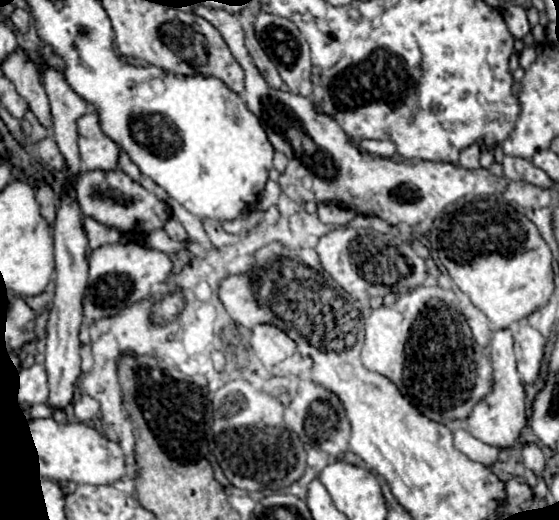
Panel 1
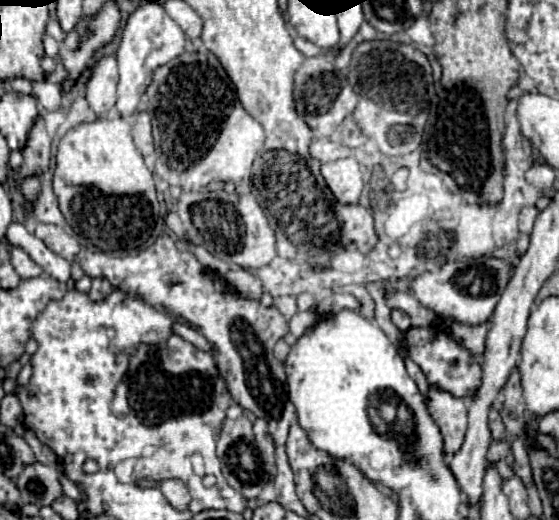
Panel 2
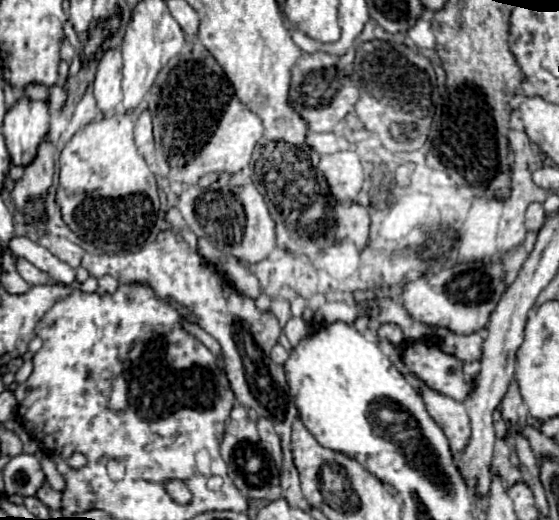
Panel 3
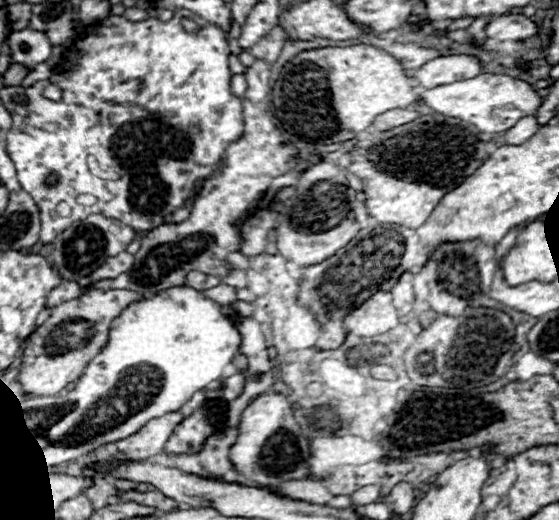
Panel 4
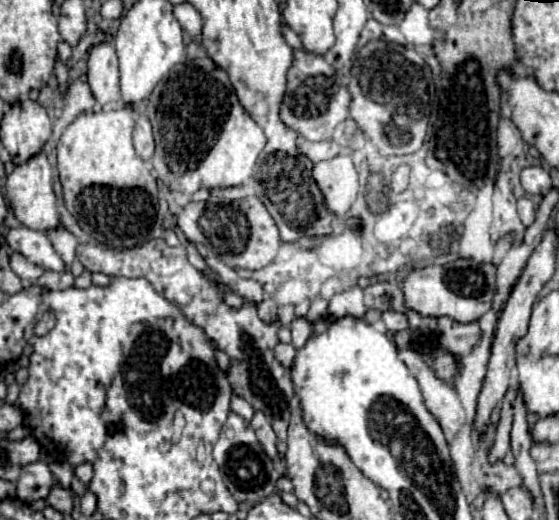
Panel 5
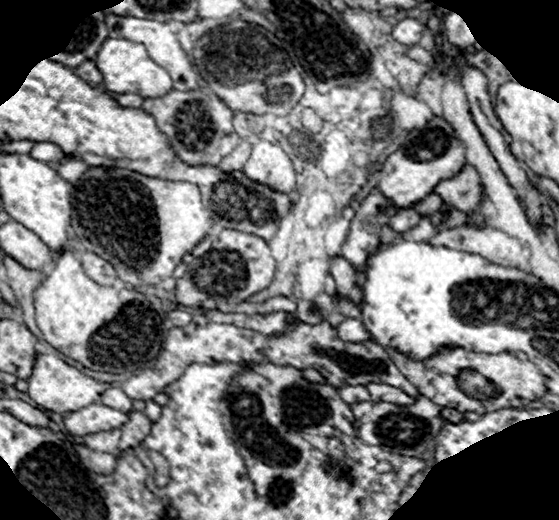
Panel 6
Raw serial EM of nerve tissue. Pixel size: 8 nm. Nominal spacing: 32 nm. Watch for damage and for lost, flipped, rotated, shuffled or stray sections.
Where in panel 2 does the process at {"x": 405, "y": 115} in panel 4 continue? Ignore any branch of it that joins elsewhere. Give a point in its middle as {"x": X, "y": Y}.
{"x": 142, "y": 131}

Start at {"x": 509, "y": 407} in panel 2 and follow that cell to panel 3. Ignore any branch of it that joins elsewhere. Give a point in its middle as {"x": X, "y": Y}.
{"x": 513, "y": 400}

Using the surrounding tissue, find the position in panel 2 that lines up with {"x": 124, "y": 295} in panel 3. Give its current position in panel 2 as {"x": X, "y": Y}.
{"x": 119, "y": 297}

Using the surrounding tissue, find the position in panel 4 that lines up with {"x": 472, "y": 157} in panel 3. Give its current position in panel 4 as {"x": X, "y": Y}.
{"x": 413, "y": 426}

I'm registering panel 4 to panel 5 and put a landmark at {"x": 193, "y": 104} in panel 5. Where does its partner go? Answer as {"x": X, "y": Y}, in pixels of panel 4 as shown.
{"x": 438, "y": 152}

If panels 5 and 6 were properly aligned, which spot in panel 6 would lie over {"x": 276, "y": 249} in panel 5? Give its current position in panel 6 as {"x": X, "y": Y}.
{"x": 270, "y": 254}

